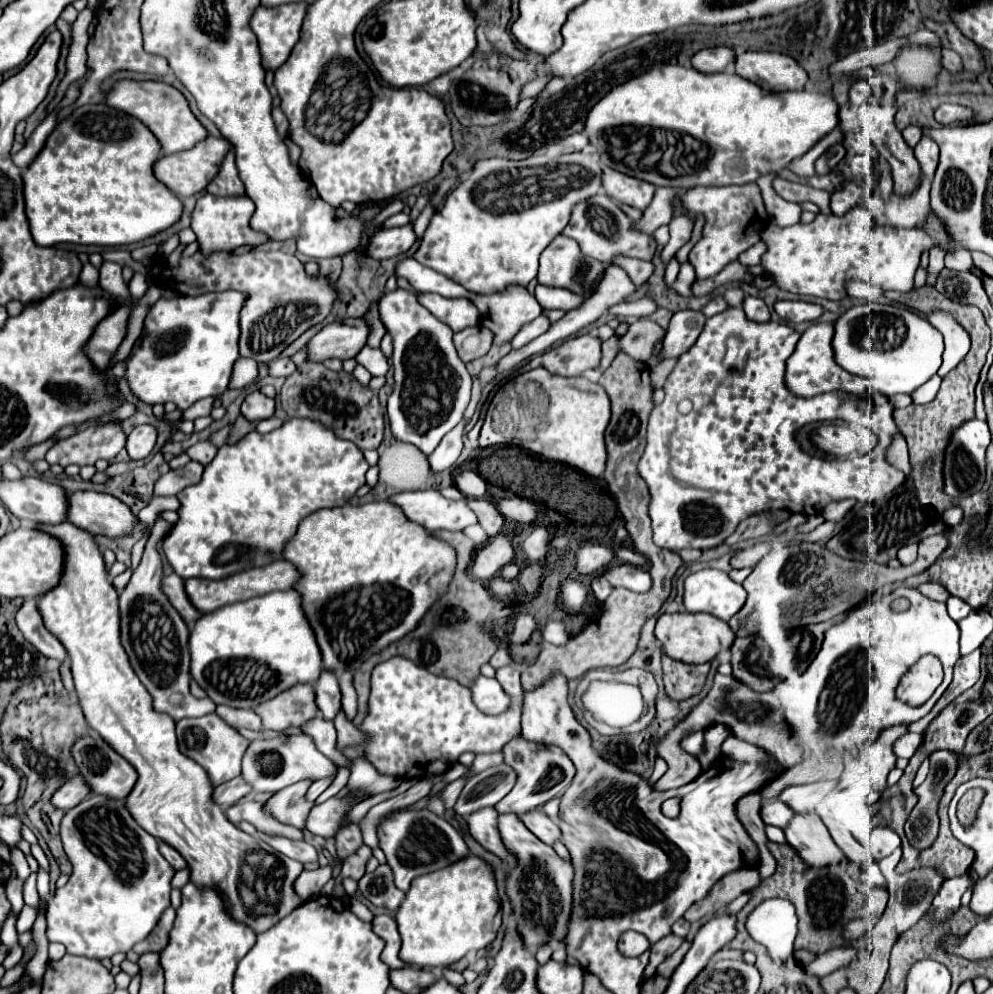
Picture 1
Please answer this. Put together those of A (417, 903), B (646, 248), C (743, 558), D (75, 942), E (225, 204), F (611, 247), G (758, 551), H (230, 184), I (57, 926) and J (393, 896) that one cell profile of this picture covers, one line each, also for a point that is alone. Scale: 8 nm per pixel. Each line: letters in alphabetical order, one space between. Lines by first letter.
A
B F
C G
D I
E
H
J

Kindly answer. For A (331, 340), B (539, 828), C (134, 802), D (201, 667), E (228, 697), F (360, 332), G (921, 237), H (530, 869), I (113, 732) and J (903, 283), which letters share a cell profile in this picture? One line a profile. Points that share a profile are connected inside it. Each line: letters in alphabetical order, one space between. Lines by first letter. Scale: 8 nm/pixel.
A F
B
C I
D E
G J
H

